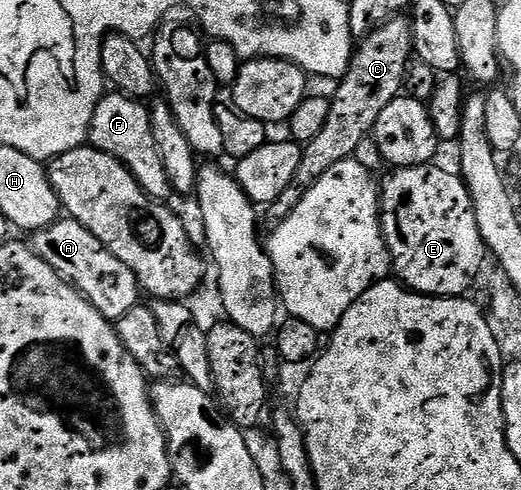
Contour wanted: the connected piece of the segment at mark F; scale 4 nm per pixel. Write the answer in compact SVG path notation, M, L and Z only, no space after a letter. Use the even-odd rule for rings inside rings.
M120 93L102 95L93 114L93 126L89 128L87 143L88 146L118 159L132 173L135 181L139 181L141 188L151 198L165 201L168 200L168 195L174 194L174 189L169 184L167 177L167 169L163 169L163 157L159 153L159 149L155 145L155 137L151 133L149 107L144 102Z

